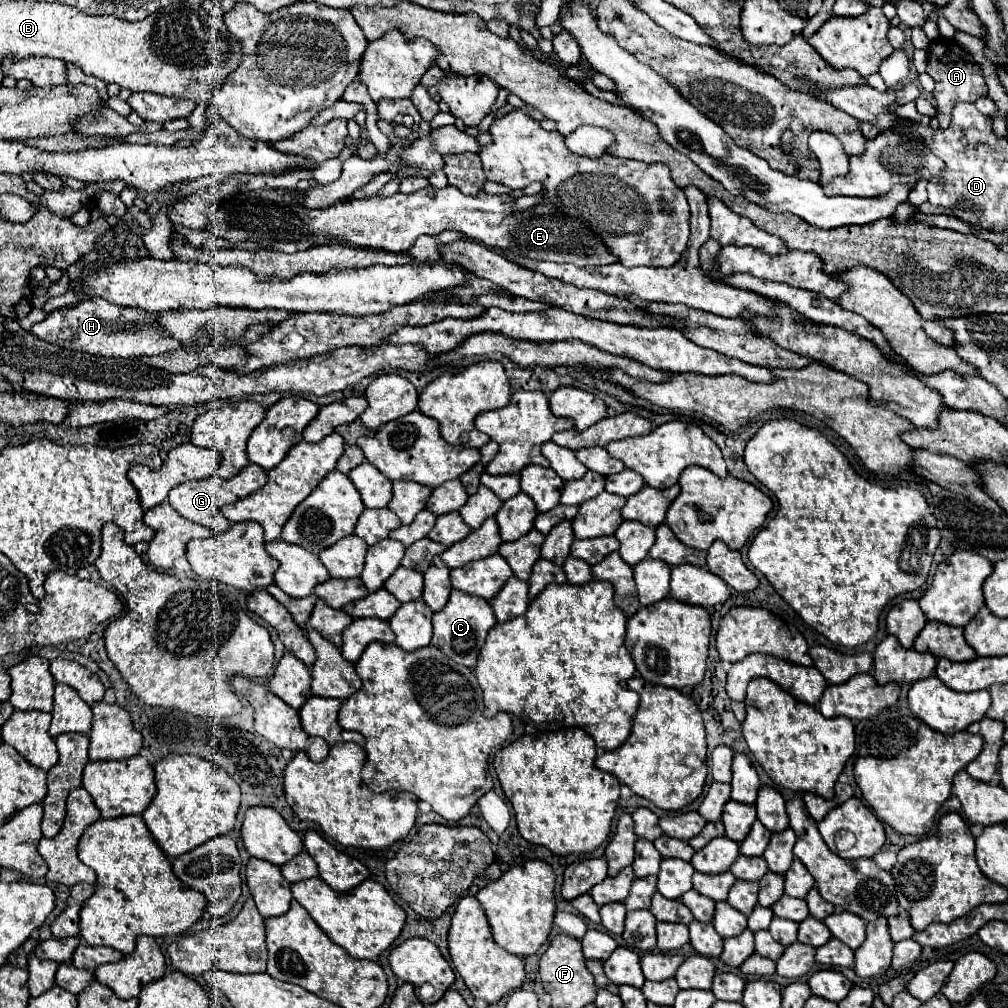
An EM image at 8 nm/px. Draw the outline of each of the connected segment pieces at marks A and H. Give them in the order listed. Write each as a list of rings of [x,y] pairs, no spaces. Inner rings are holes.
[[[936,38],[934,42],[930,42],[930,48],[928,48],[928,68],[926,68],[926,72],[936,82],[936,88],[934,88],[932,94],[934,94],[936,110],[938,110],[938,116],[936,118],[940,122],[940,128],[942,130],[948,128],[952,110],[957,103],[974,103],[978,98],[982,98],[982,96],[988,94],[988,86],[984,82],[980,64],[972,58],[972,54],[968,54],[964,48],[960,48],[954,38]]]
[[[86,298],[74,306],[54,310],[46,316],[46,320],[34,324],[30,332],[46,340],[50,344],[80,350],[92,356],[120,356],[120,358],[138,358],[150,354],[170,352],[174,348],[184,346],[182,342],[166,336],[158,322],[150,316],[150,312],[142,312],[140,308],[122,308],[114,306],[102,298]]]

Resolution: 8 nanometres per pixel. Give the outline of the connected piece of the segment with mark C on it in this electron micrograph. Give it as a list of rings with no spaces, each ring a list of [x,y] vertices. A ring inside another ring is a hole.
[[[452,590],[448,604],[440,612],[434,612],[432,624],[434,624],[432,644],[436,648],[440,648],[442,652],[446,652],[446,656],[450,660],[472,668],[472,666],[476,666],[478,652],[486,640],[488,630],[496,624],[496,616],[490,608],[488,600],[474,596],[474,594],[466,594],[462,590]]]

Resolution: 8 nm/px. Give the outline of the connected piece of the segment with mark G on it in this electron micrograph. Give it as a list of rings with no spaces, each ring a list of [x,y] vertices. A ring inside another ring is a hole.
[[[248,464],[246,468],[242,468],[242,472],[238,472],[234,478],[220,478],[220,476],[210,476],[206,480],[190,480],[186,484],[178,484],[170,494],[168,494],[168,504],[178,512],[182,514],[184,518],[188,518],[190,522],[196,522],[196,524],[202,524],[206,528],[210,528],[212,532],[224,532],[230,528],[228,520],[224,518],[222,514],[222,508],[226,504],[232,504],[256,490],[260,490],[264,484],[268,482],[268,474],[264,468],[260,468],[258,464]]]

